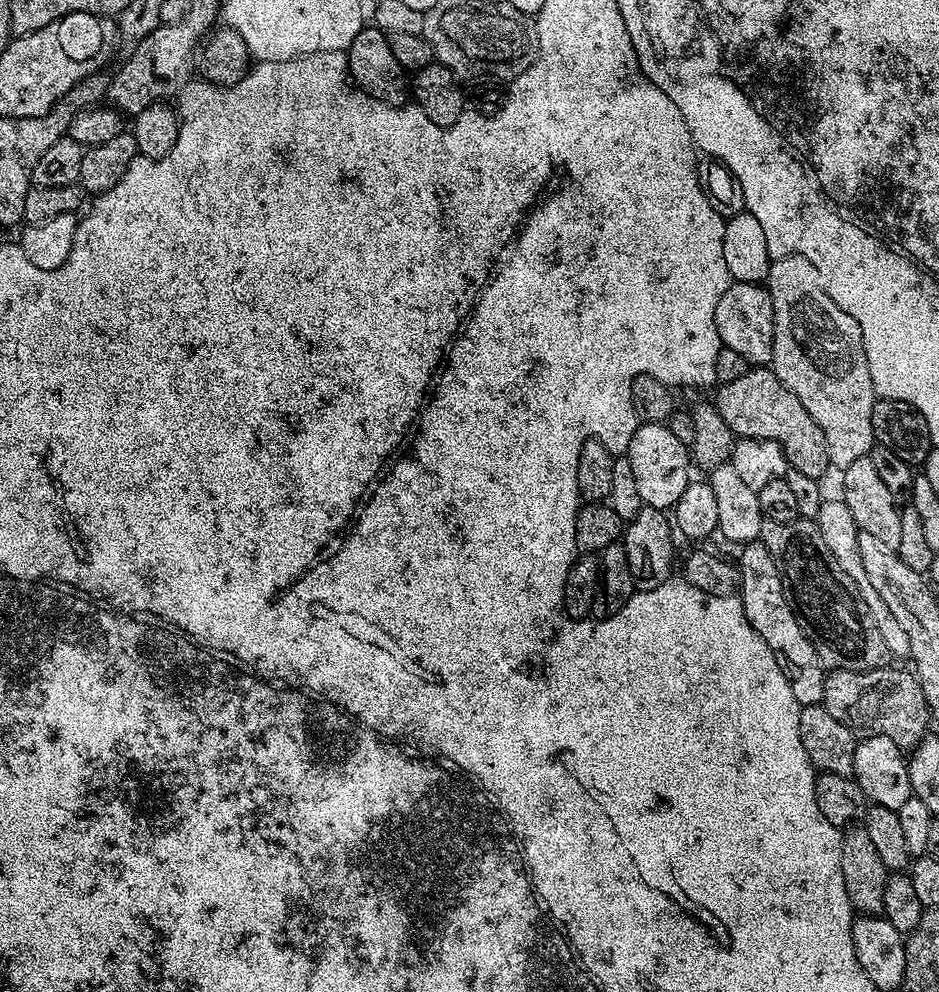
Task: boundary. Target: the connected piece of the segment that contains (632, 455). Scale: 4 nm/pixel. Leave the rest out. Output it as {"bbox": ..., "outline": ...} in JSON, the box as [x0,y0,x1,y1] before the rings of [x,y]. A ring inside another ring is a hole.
{"bbox":[626,422,690,510],"outline":[[[640,422],[637,423],[634,430],[634,438],[630,438],[626,458],[630,462],[630,470],[634,470],[634,478],[638,485],[638,498],[642,498],[644,505],[661,510],[675,509],[678,498],[682,498],[682,490],[686,490],[686,486],[690,482],[690,475],[688,476],[688,464],[690,468],[689,445],[678,442],[674,430],[670,430],[667,423],[646,424]]]}

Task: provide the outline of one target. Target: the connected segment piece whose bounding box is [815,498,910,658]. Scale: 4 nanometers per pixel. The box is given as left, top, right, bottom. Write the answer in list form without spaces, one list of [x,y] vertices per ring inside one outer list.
[[[826,498],[818,510],[815,522],[822,534],[822,542],[826,542],[830,554],[834,554],[834,562],[838,562],[838,566],[842,566],[843,572],[850,574],[850,582],[854,582],[862,602],[866,602],[866,606],[878,626],[878,634],[882,634],[882,642],[886,642],[889,657],[907,657],[910,650],[910,641],[906,638],[906,630],[902,630],[902,626],[898,626],[894,614],[890,614],[890,606],[886,606],[886,602],[882,602],[882,598],[878,598],[878,590],[874,590],[874,586],[870,586],[870,577],[866,575],[866,570],[862,570],[862,558],[858,554],[858,534],[860,530],[854,522],[854,514],[850,514],[850,506],[846,506],[843,498],[836,498],[836,500]]]

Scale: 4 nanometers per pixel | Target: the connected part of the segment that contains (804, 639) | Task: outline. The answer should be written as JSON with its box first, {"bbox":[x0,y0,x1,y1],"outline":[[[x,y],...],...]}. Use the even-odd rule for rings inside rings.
{"bbox":[738,542,826,706],"outline":[[[753,542],[743,545],[739,552],[740,587],[738,595],[750,626],[776,655],[778,666],[782,666],[796,701],[801,706],[820,704],[824,699],[826,669],[818,658],[818,650],[814,650],[810,638],[802,630],[794,610],[788,604],[782,578],[778,574],[778,566],[774,566],[774,558],[770,558],[770,550],[766,550],[766,546],[762,543]]]}

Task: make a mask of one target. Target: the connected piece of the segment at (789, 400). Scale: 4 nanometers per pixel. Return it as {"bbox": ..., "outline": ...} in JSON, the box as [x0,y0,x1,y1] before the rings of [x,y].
{"bbox":[715,367,830,480],"outline":[[[749,367],[742,378],[734,378],[734,382],[719,385],[715,392],[716,410],[722,422],[730,426],[733,437],[774,442],[788,459],[788,467],[798,470],[798,474],[806,474],[806,478],[820,480],[830,472],[826,438],[818,422],[814,422],[814,418],[806,414],[806,406],[802,406],[802,402],[798,402],[798,398],[794,398],[786,386],[782,386],[771,367]]]}

